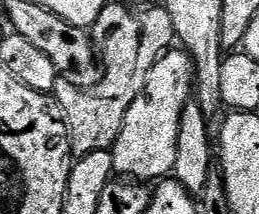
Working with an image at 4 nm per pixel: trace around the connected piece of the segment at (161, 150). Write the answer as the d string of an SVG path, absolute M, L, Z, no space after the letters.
M172 48L163 58L156 60L156 68L148 72L148 84L144 84L144 92L132 100L124 116L120 136L114 141L112 153L115 175L130 180L162 180L173 175L176 140L180 136L180 116L184 116L184 108L192 101L195 90L194 60L185 50Z

